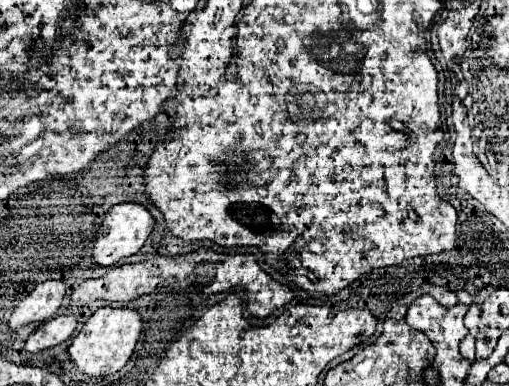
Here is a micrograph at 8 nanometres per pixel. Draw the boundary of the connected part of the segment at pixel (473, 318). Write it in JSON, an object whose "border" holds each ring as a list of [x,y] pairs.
{"border":[[[475,303],[469,305],[469,311],[465,315],[465,327],[467,327],[469,334],[473,337],[477,337],[479,334],[479,329],[477,329],[477,323],[479,323],[479,317],[481,317],[481,311]]]}

